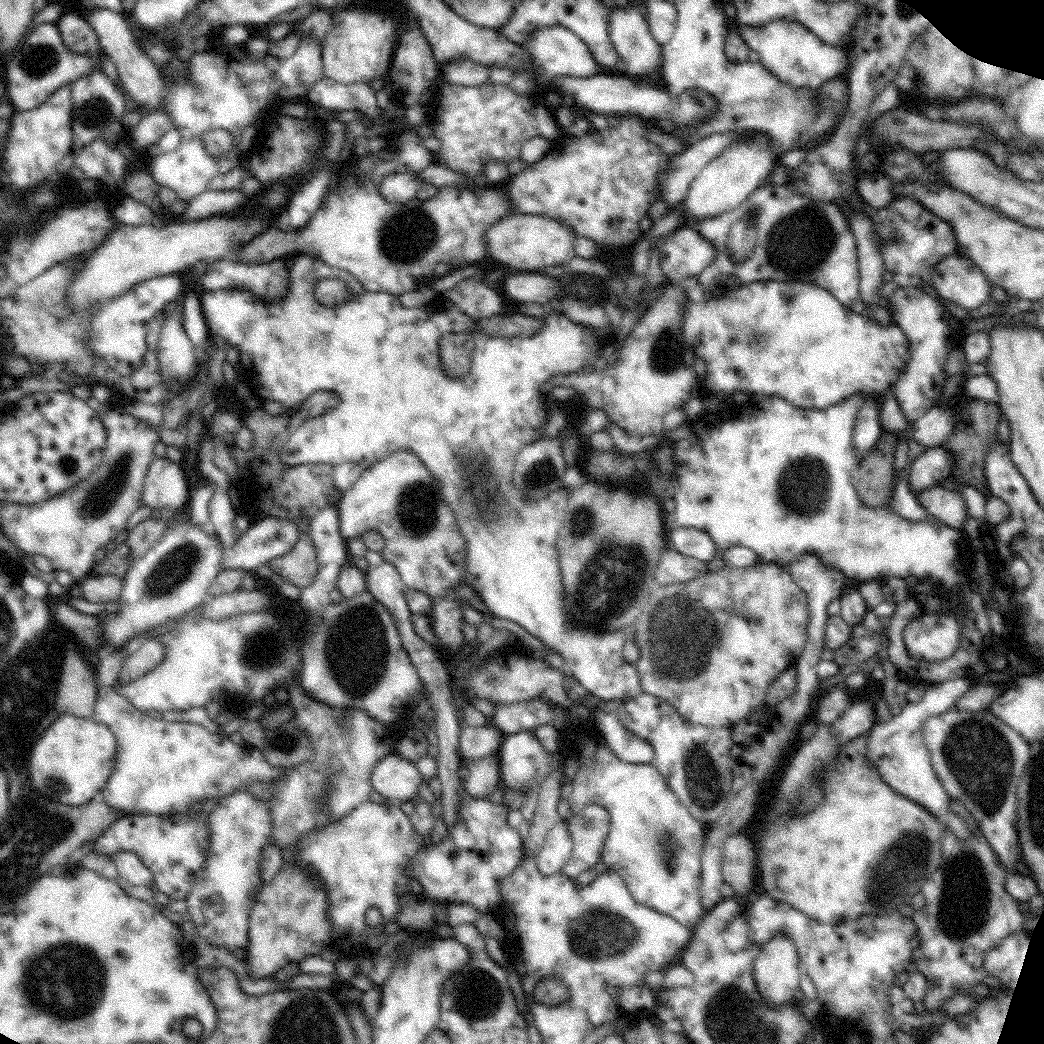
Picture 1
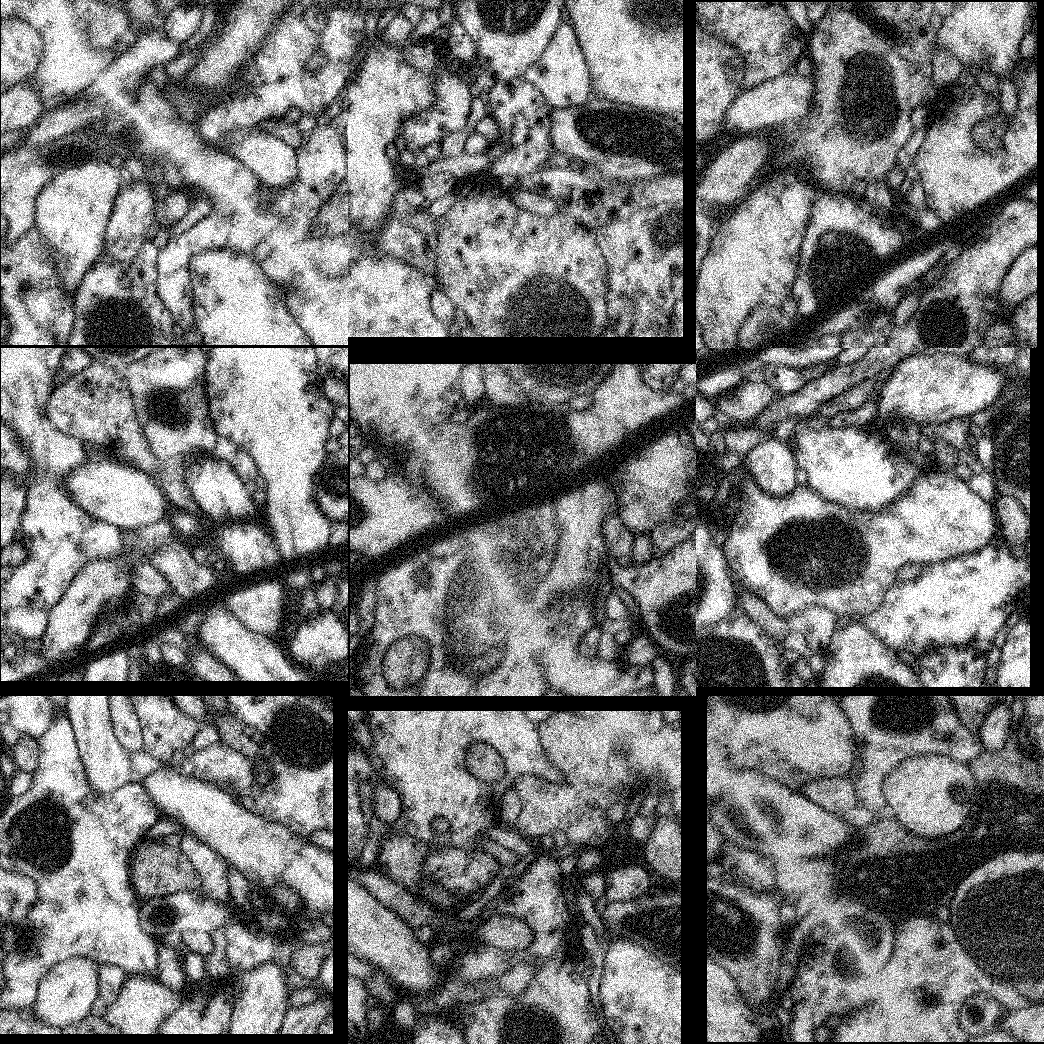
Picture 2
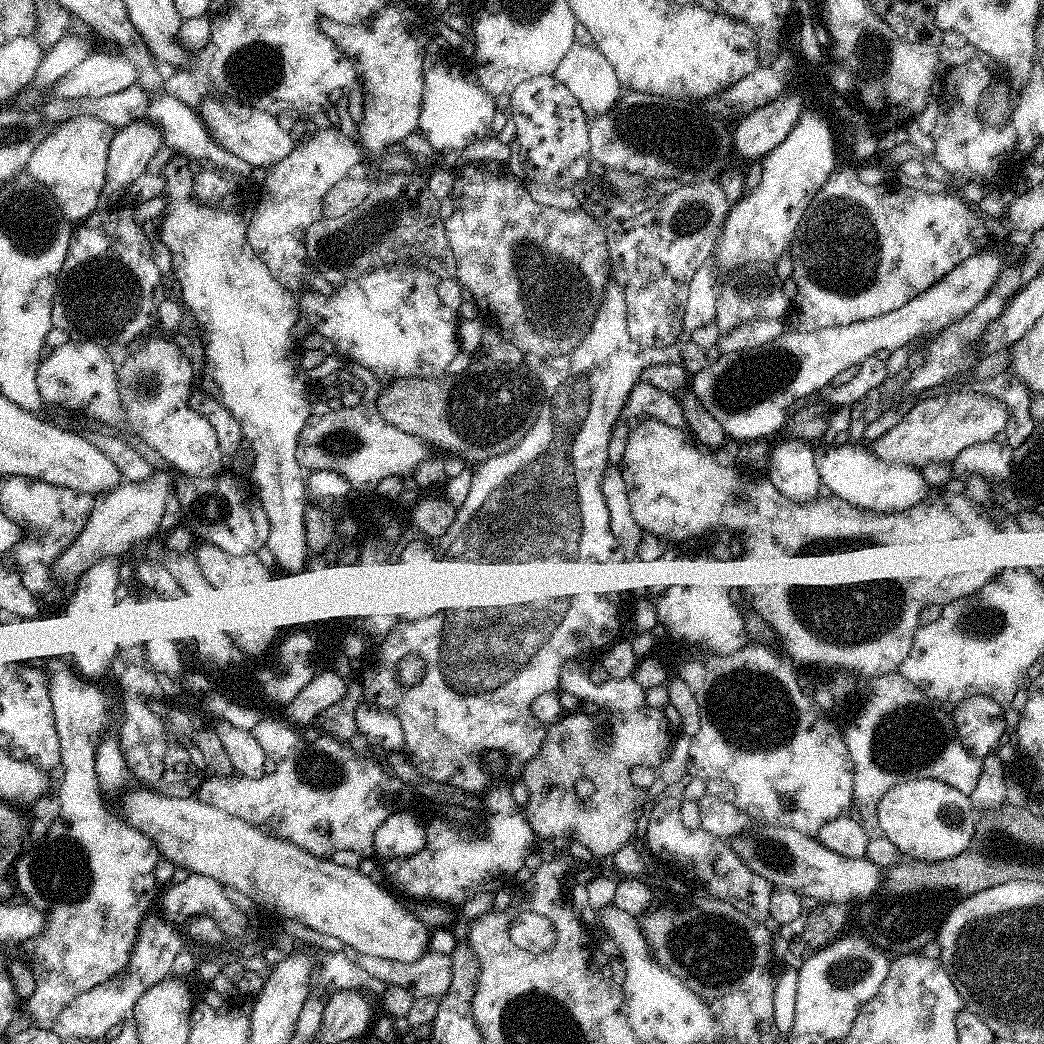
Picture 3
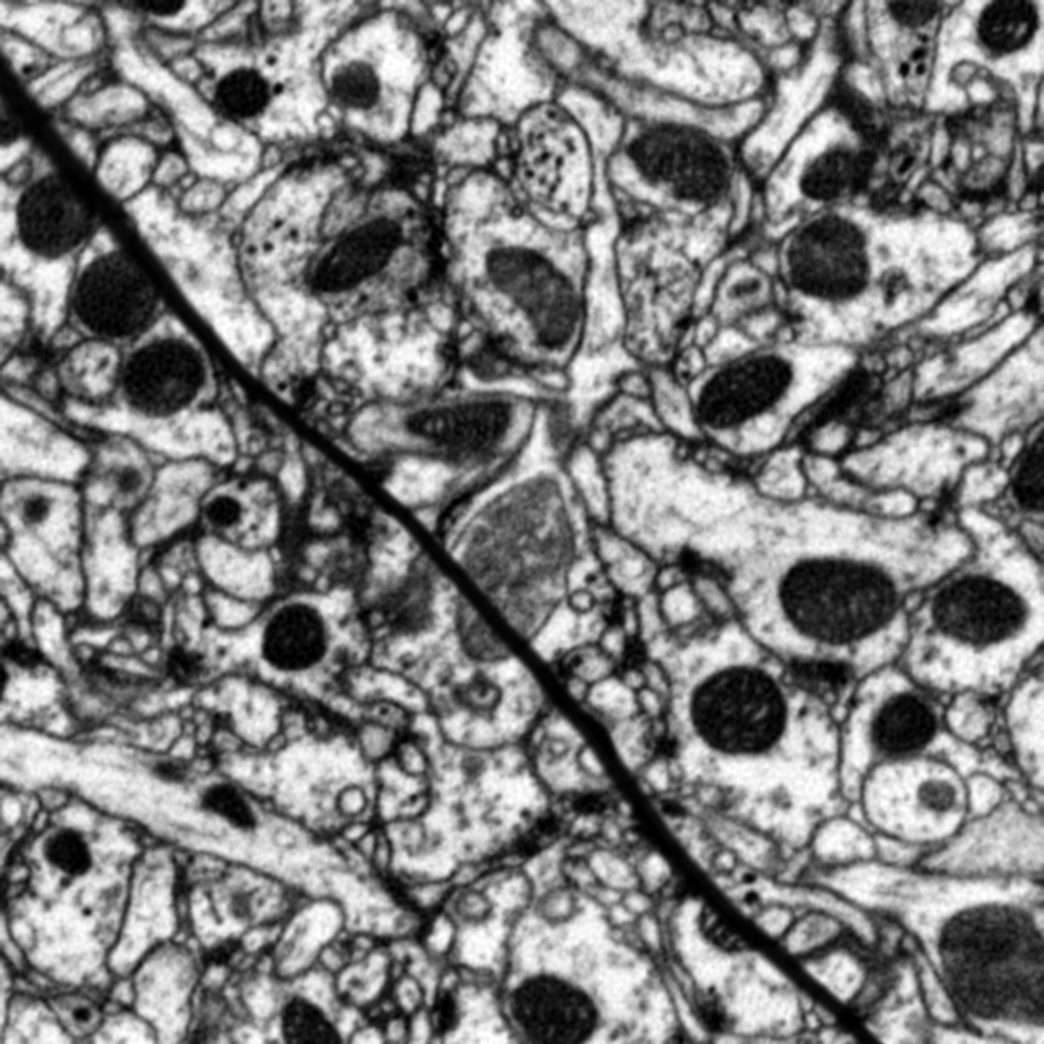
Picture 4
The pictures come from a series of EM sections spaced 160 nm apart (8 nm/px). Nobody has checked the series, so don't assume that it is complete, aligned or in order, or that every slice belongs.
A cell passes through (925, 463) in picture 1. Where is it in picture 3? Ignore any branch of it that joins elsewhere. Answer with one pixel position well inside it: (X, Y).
(257, 135)

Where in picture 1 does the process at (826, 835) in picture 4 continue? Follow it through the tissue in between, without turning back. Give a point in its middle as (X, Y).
(149, 656)

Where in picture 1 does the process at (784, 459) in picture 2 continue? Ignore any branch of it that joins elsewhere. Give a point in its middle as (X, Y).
(397, 776)

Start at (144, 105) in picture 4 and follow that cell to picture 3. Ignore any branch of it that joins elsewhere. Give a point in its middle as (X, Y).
(100, 76)

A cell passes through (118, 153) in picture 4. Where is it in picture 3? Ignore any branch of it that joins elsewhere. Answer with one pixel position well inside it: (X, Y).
(133, 147)

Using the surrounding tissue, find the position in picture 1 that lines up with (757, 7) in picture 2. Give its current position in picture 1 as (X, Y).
(872, 970)

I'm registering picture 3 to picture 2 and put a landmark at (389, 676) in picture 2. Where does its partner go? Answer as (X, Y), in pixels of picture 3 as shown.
(391, 689)

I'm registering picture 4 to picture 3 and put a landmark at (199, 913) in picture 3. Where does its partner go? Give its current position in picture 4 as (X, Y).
(201, 890)

